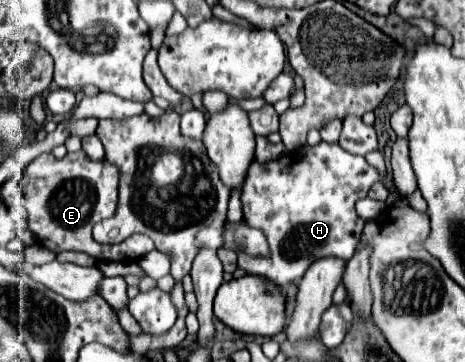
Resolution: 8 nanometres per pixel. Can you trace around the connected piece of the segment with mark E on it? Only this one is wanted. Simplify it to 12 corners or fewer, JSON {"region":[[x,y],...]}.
{"region":[[83,150],[37,156],[23,174],[29,228],[53,252],[133,262],[145,234],[99,244],[119,172]]}

